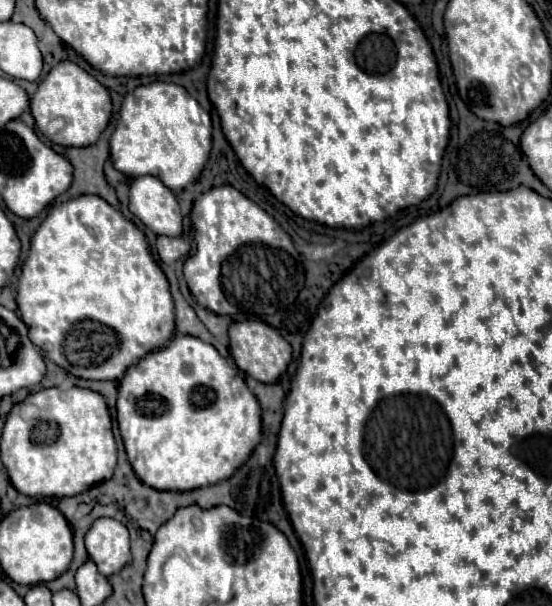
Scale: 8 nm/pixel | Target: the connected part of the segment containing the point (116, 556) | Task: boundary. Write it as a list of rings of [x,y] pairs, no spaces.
[[[100,517],[86,533],[86,549],[98,571],[106,577],[118,573],[130,561],[130,537],[126,525]]]

